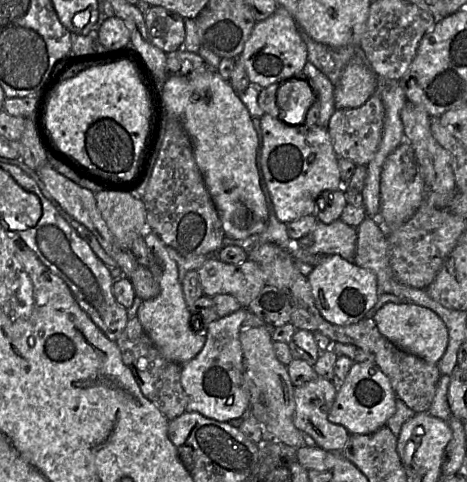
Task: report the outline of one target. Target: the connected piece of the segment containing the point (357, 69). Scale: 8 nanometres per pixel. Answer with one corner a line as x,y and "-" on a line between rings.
349,63
339,82
334,85
336,110
361,107
377,91
378,76
371,67
361,63

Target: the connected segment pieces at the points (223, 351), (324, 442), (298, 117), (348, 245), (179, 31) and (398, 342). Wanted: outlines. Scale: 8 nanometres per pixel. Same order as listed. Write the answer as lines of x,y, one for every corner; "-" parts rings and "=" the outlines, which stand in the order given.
242,307
208,324
202,350
192,360
181,365
181,383
187,396
187,412
198,412
206,418
228,422
241,418
248,411
250,397
244,381
243,353
239,341
247,312
=
317,377
306,384
294,388
295,410
293,413
294,426
308,434
319,447
327,452
341,453
349,438
348,431
341,425
328,421
328,413
333,405
337,387
329,380
=
290,78
281,82
283,84
277,91
278,119
298,127
304,123
308,110
315,102
314,92
307,81
=
340,219
329,224
316,221
311,233
312,244
304,248
309,254
339,255
347,261
354,261
357,234
356,229
=
151,6
144,14
152,43
166,54
181,48
185,39
185,22
178,14
161,6
=
387,303
373,317
379,332
399,349
436,364
448,345
448,330
443,320
432,310
415,303

